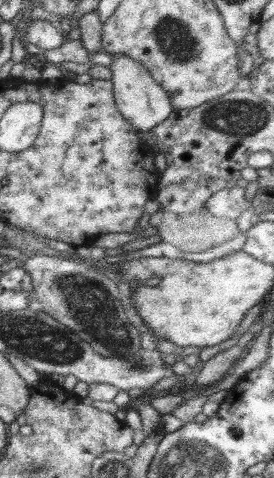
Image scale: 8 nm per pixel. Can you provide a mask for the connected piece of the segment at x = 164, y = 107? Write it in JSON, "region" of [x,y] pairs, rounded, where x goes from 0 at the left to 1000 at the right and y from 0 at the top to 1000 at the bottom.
{"region":[[[412,115],[412,130],[398,140],[409,149],[401,167],[412,172],[412,199],[423,224],[442,234],[442,241],[471,253],[474,262],[485,262],[504,272],[507,280],[551,274],[551,270],[595,257],[624,241],[635,228],[624,222],[617,197],[551,161],[544,149],[515,132],[500,132],[478,119],[464,119],[464,115]]]}

